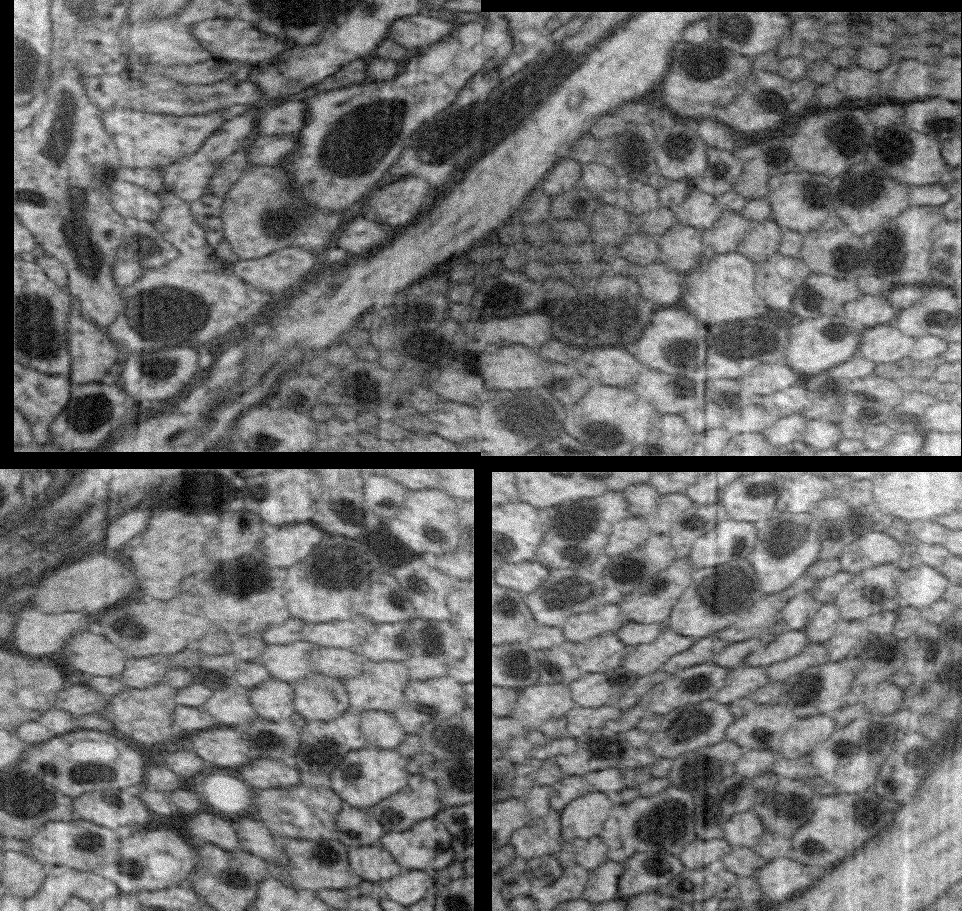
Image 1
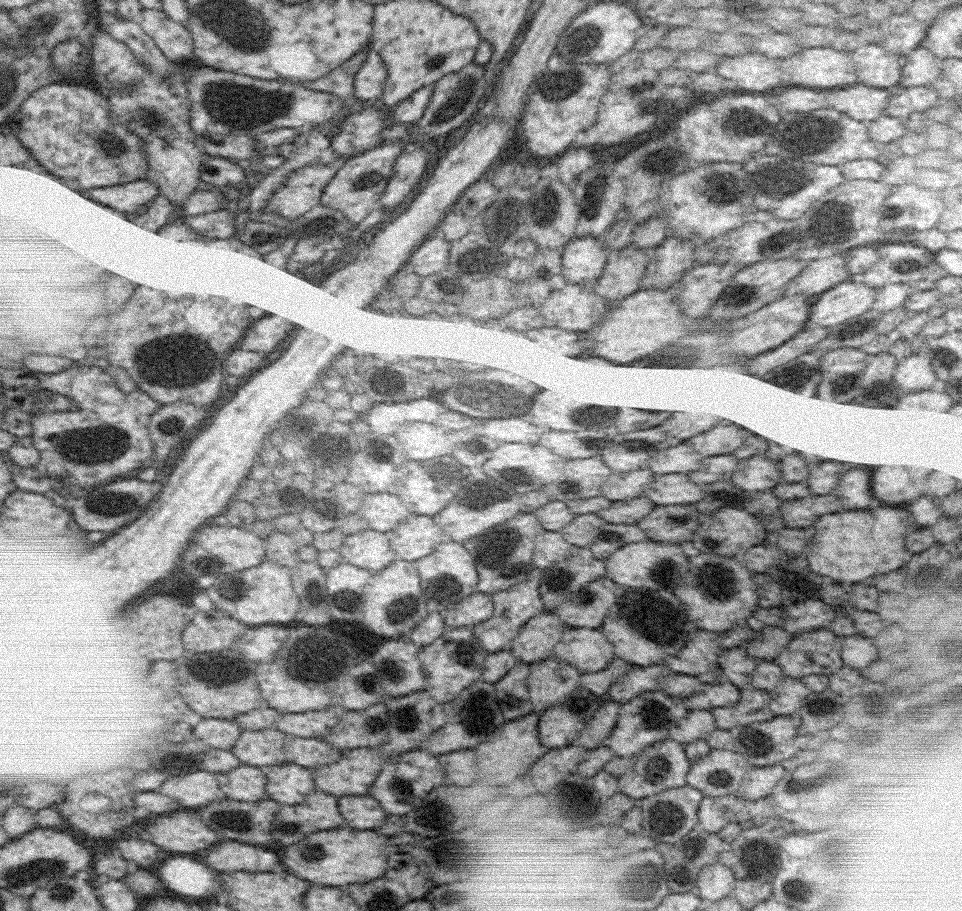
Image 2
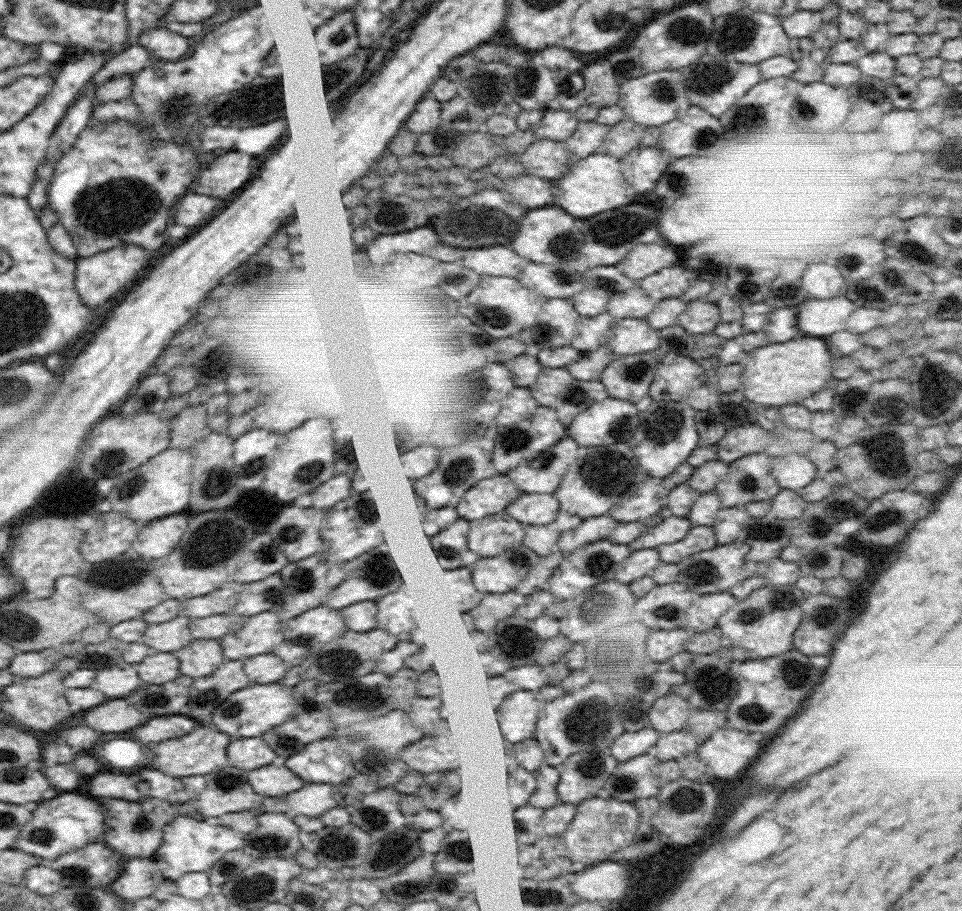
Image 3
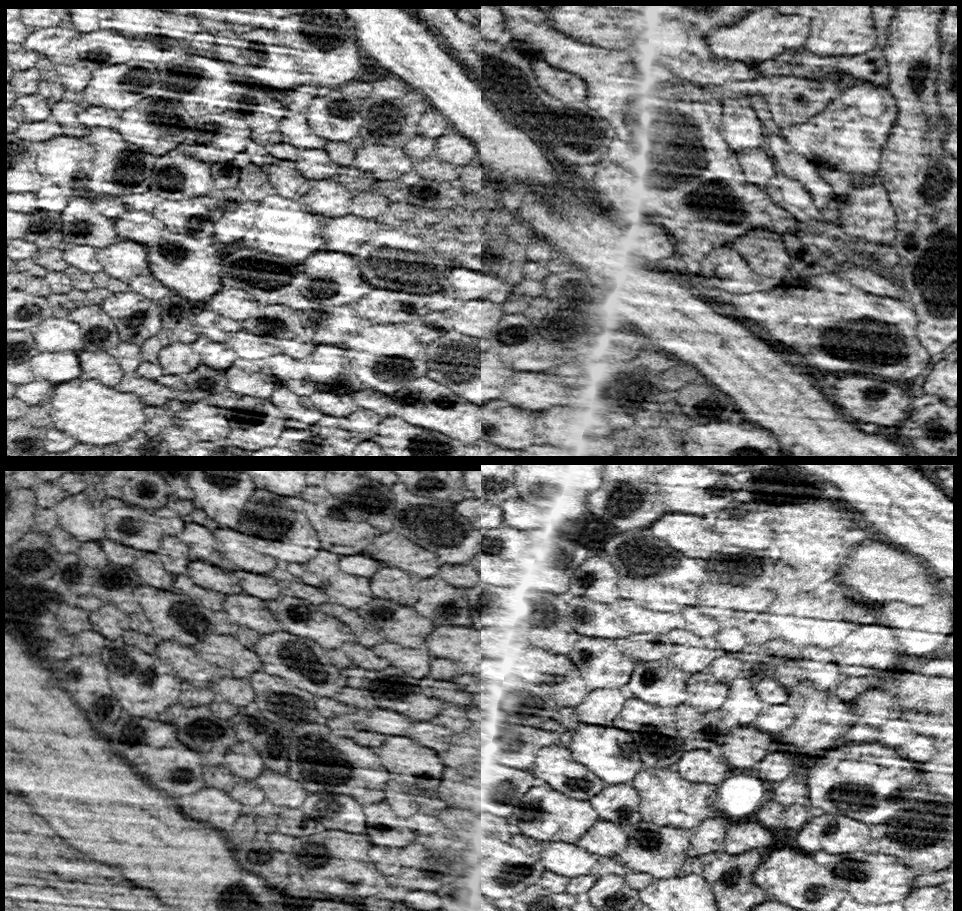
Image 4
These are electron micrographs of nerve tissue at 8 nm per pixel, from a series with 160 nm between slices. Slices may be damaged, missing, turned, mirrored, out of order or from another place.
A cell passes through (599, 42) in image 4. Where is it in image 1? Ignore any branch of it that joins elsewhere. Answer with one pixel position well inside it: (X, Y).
(412, 32)

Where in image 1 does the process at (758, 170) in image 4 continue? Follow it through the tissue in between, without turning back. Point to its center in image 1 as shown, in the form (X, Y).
(273, 150)

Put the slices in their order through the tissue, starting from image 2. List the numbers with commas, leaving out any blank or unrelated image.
2, 3, 1, 4

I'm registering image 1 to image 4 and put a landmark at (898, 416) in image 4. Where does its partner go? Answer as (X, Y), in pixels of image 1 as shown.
(134, 393)

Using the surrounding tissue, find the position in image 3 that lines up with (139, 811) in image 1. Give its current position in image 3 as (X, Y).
(45, 784)

